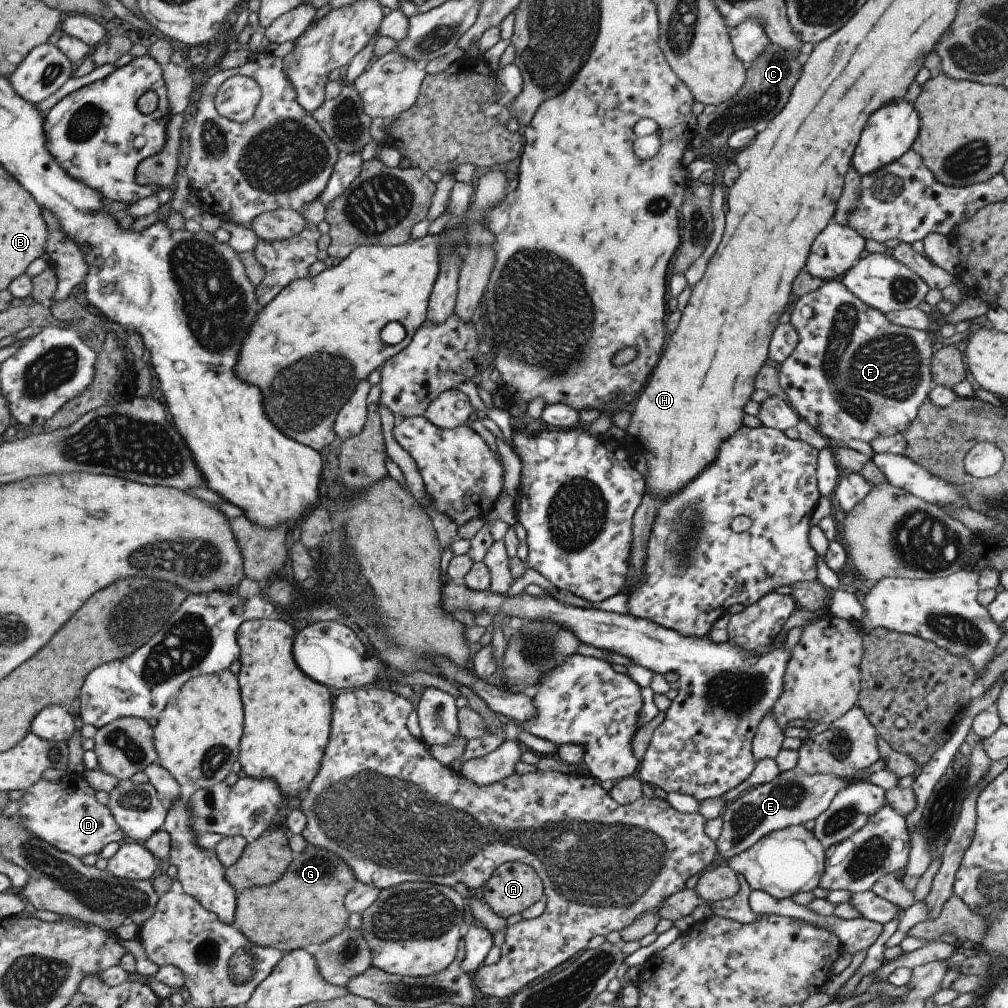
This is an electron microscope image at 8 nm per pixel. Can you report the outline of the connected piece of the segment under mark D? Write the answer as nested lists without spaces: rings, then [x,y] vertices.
[[[82,774],[64,775],[59,782],[48,782],[42,778],[19,800],[22,807],[17,812],[17,821],[33,831],[37,838],[50,842],[66,853],[79,858],[99,854],[111,842],[121,842],[126,832],[119,826],[111,809],[97,800],[95,792]]]

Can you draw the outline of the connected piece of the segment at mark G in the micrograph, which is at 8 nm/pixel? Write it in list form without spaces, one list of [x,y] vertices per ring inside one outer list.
[[[307,846],[277,881],[239,894],[235,926],[255,944],[278,951],[321,945],[346,928],[344,896],[355,882],[347,863],[319,847]]]

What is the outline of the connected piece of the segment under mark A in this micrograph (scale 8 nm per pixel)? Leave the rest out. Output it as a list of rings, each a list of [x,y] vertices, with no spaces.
[[[519,861],[497,866],[479,892],[483,902],[503,918],[522,913],[543,894],[541,879],[532,866]]]

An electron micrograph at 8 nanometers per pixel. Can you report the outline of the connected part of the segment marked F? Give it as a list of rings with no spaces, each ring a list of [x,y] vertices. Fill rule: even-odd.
[[[839,280],[823,282],[817,290],[798,297],[797,302],[793,304],[788,322],[795,329],[798,339],[791,354],[779,366],[778,383],[780,389],[783,389],[789,398],[787,402],[790,403],[801,421],[805,421],[813,429],[818,430],[830,443],[833,442],[837,446],[844,445],[850,438],[869,442],[877,437],[890,437],[906,430],[915,418],[919,406],[927,400],[928,384],[932,381],[930,371],[932,332],[908,329],[893,324],[884,313],[863,304],[861,300],[853,296]]]

